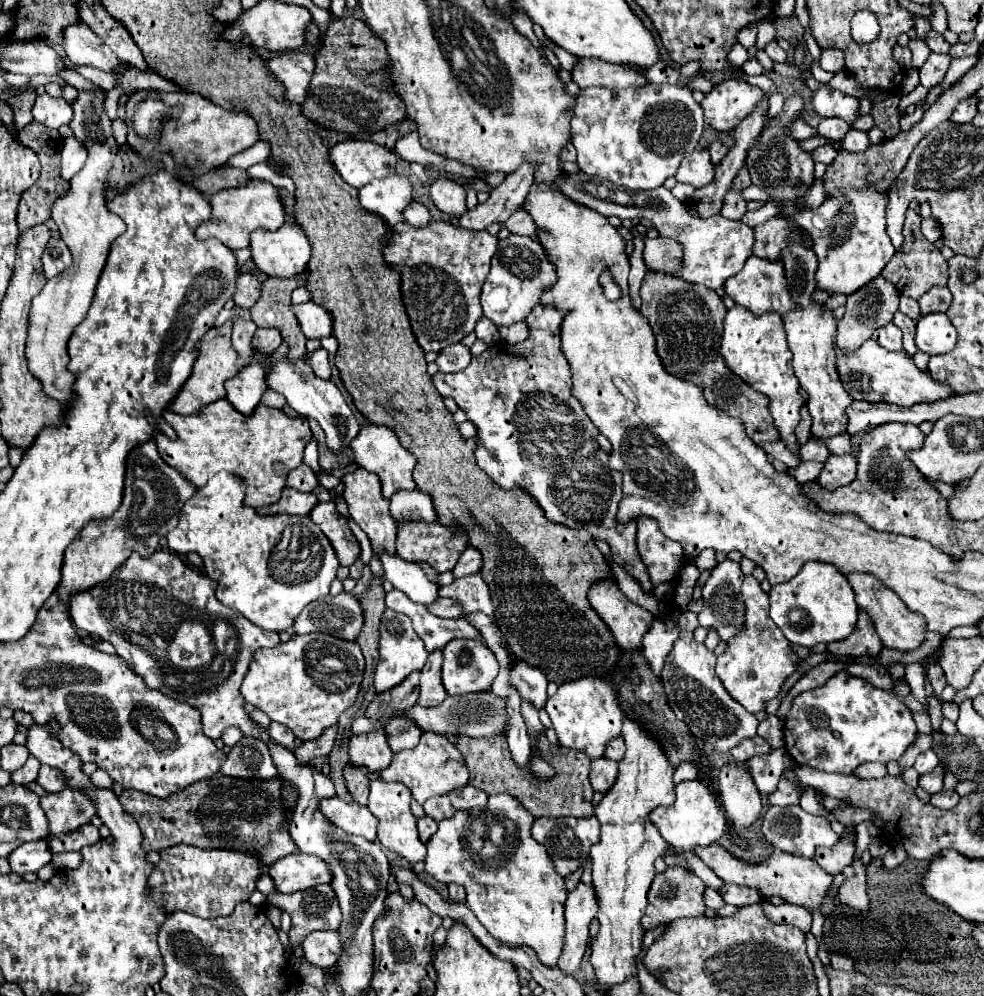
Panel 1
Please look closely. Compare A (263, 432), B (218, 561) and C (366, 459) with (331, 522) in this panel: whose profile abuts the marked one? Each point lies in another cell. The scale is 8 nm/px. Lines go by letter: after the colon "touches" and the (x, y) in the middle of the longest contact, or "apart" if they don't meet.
A: apart
B: touches (327, 538)
C: apart

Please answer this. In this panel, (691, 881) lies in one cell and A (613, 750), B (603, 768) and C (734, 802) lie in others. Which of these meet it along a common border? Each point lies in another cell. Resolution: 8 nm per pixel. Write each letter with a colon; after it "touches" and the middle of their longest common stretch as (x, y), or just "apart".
A: apart
B: apart
C: apart

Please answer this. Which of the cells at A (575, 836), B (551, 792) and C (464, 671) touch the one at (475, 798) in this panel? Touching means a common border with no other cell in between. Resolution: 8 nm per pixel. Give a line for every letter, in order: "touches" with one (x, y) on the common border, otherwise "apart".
A: apart
B: touches (479, 788)
C: apart

